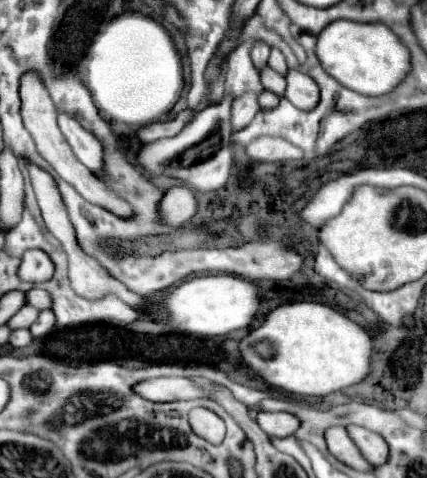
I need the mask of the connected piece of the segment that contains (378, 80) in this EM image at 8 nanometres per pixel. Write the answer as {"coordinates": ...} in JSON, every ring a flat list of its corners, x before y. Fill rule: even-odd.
{"coordinates":[[335,21,319,33,317,57,323,69,341,85,369,97,387,95,397,89,411,73,411,53,403,41,383,23]]}

